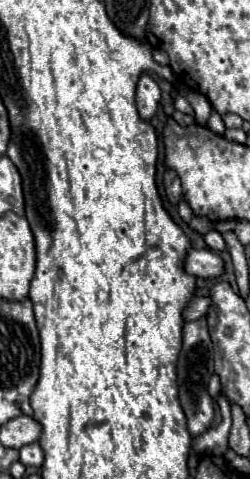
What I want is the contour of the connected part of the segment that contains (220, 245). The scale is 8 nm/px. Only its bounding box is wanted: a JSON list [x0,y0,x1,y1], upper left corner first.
[204,229,226,251]

